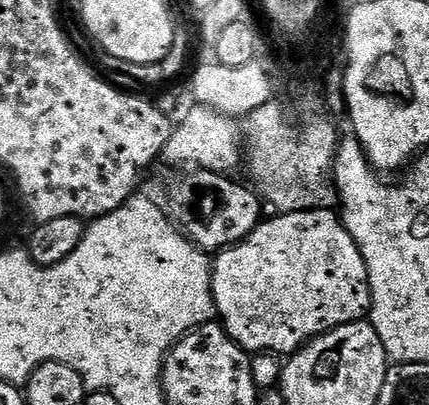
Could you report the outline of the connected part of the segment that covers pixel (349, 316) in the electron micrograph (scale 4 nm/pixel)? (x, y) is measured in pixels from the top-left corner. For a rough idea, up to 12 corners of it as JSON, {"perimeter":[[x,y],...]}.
{"perimeter":[[326,208],[268,217],[214,255],[218,321],[290,356],[371,312]]}

